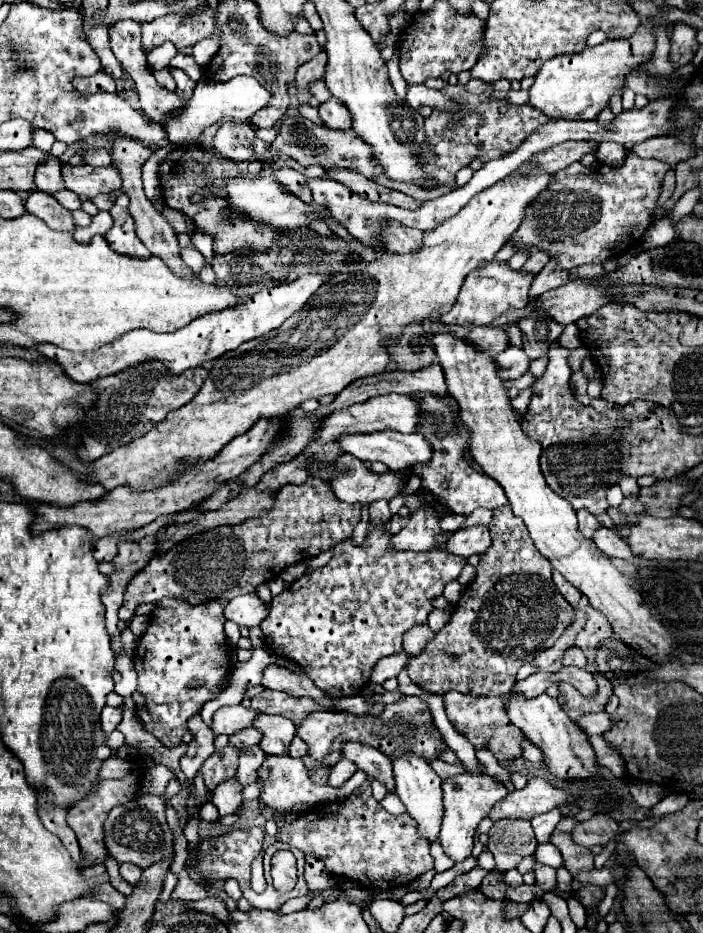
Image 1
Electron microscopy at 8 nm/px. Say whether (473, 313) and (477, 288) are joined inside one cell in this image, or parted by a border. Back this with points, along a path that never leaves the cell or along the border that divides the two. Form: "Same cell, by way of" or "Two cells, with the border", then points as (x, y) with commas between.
Same cell, by way of (482, 303)

